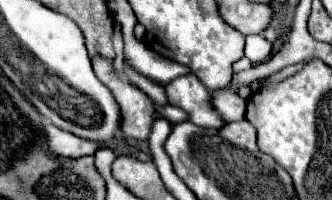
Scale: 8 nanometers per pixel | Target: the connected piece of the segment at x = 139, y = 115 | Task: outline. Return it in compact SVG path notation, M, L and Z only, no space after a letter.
M95 58L93 70L95 70L97 78L113 92L115 100L121 106L121 112L123 112L121 134L125 138L147 140L153 118L155 118L153 102L137 86L133 86L131 82L115 76L115 72L111 68L111 60Z

